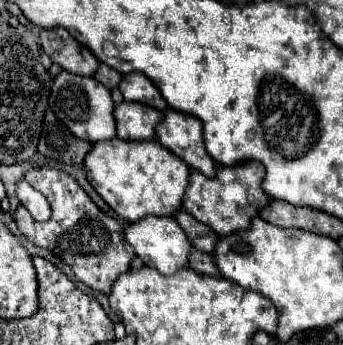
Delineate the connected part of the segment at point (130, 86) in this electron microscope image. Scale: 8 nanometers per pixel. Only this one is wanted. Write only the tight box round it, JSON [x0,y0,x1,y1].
[118,71,166,111]

